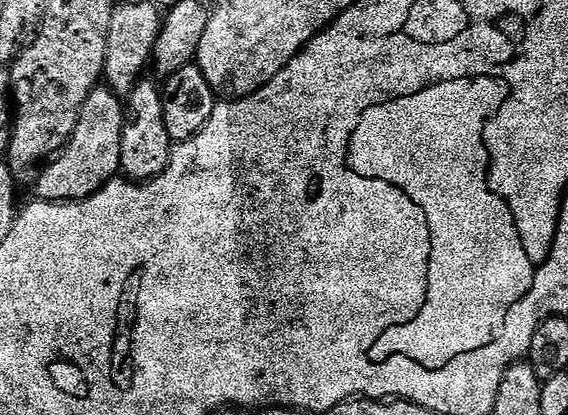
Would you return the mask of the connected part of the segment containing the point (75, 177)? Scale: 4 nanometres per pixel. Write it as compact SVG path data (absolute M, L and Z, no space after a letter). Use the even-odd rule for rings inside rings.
M97 92L88 95L88 99L82 104L76 131L71 135L65 149L37 174L39 198L60 202L85 201L87 197L96 195L109 181L119 176L122 167L120 132L117 128L106 129L106 105L98 101L98 96Z

